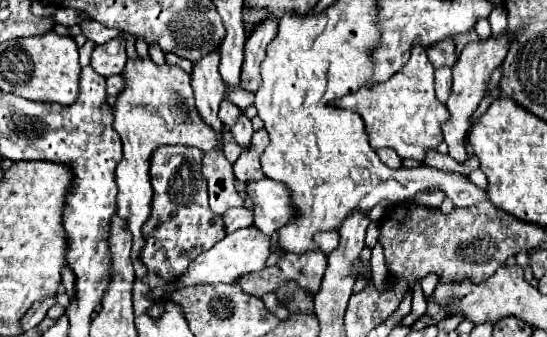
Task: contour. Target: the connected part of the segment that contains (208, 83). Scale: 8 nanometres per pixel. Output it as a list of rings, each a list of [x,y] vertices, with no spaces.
[[[214,50],[212,54],[206,54],[204,58],[200,58],[200,62],[194,64],[190,78],[192,78],[196,108],[202,120],[220,132],[222,122],[218,118],[218,108],[222,98],[226,96],[226,86],[224,86],[224,80],[220,78],[218,62],[220,62],[218,50]]]

